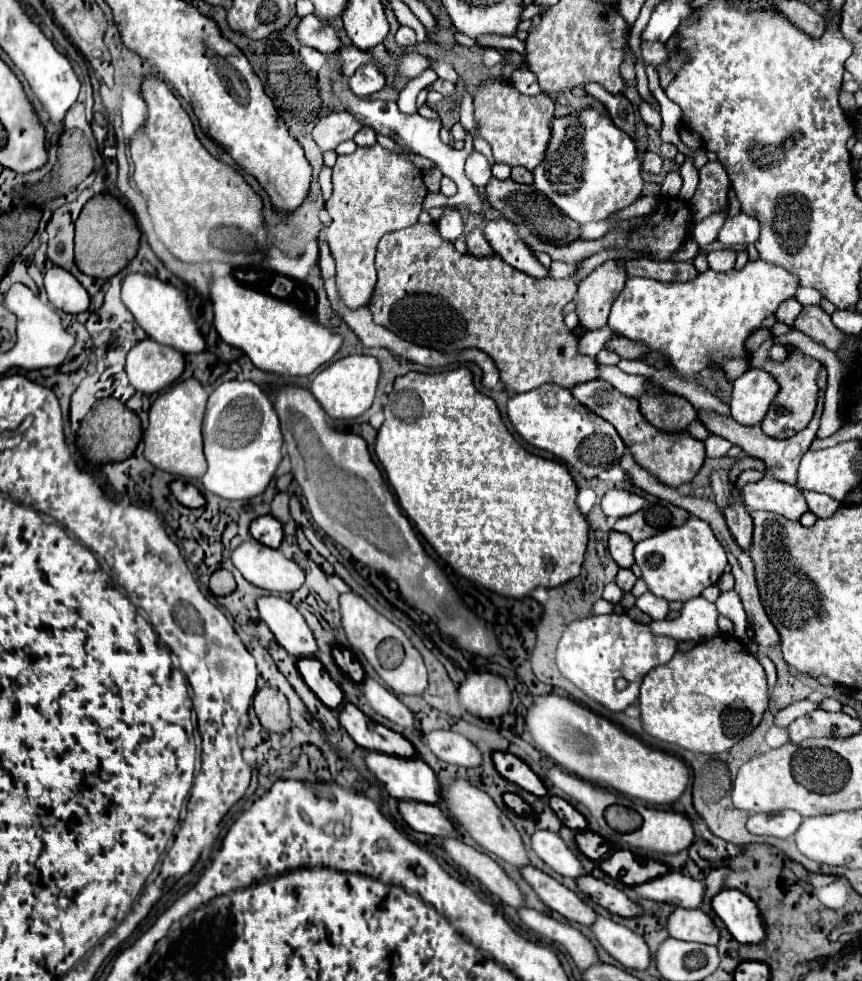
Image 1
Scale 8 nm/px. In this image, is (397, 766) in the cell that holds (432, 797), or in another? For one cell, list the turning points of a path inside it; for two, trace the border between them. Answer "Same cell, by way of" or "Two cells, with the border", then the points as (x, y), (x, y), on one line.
Same cell, by way of (418, 787)

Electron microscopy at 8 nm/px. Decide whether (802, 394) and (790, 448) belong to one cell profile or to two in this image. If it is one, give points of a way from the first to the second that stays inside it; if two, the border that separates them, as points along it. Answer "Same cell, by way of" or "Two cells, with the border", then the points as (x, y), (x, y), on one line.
Two cells, with the border (765, 435), (773, 439), (790, 439), (793, 435), (800, 433), (809, 426), (818, 407), (818, 398), (820, 397), (818, 376), (820, 373)

